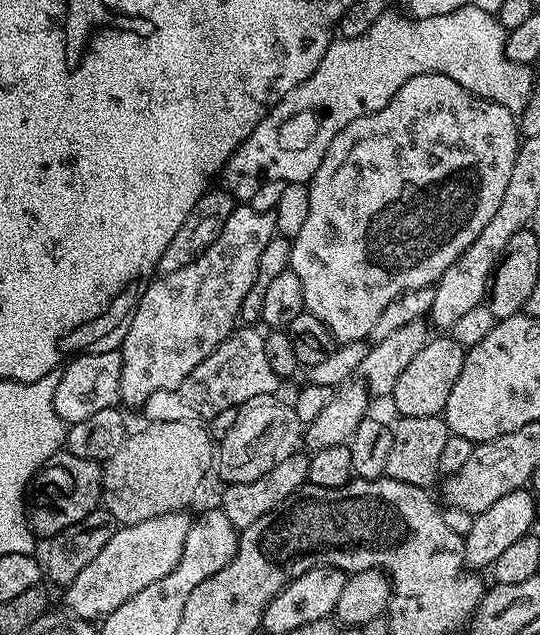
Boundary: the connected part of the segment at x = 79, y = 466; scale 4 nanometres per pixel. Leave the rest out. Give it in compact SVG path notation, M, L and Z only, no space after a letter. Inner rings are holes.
M61 449L34 475L33 491L34 487L35 496L29 499L29 526L36 536L50 537L69 529L69 525L77 525L81 517L89 517L97 510L103 494L103 467Z

